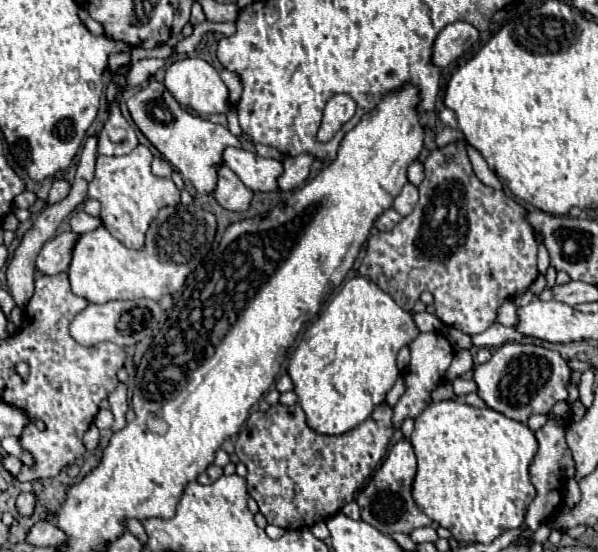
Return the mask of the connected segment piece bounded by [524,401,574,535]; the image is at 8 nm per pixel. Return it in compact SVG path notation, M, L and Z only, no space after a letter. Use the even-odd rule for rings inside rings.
M566 401L556 403L554 409L548 413L548 423L536 433L536 439L538 439L540 449L538 449L538 453L536 453L536 457L534 457L534 463L532 463L532 467L530 467L530 473L532 473L532 483L534 483L536 491L538 491L538 495L536 495L536 499L532 501L532 505L528 507L528 513L526 513L526 525L528 525L528 529L524 531L524 535L536 531L538 525L540 525L550 513L556 513L556 511L560 509L560 505L562 505L560 467L566 465L566 467L568 467L568 469L566 469L566 475L568 475L568 477L574 477L574 461L572 461L572 455L570 455L570 451L568 451L568 447L566 447L566 441L564 441L564 431L566 431L566 429L554 421L556 417L566 417L566 413L568 413L568 403L566 403Z

